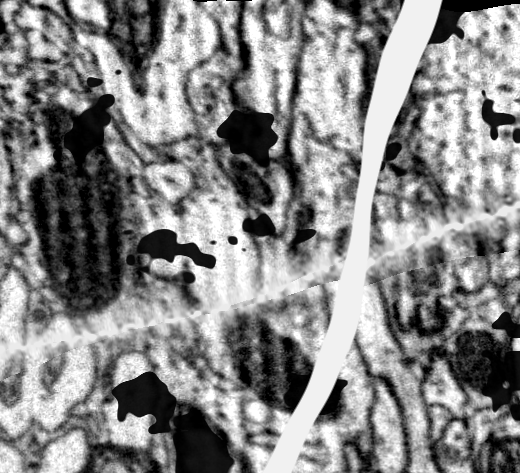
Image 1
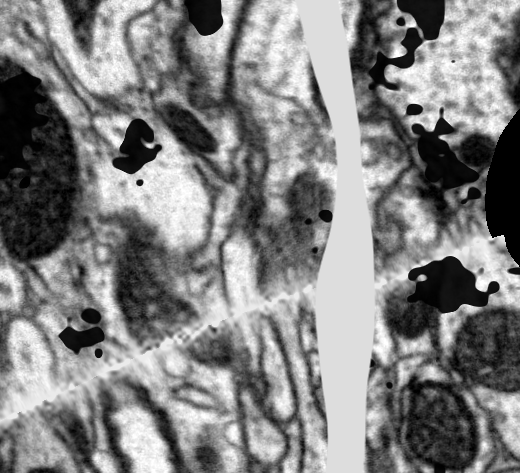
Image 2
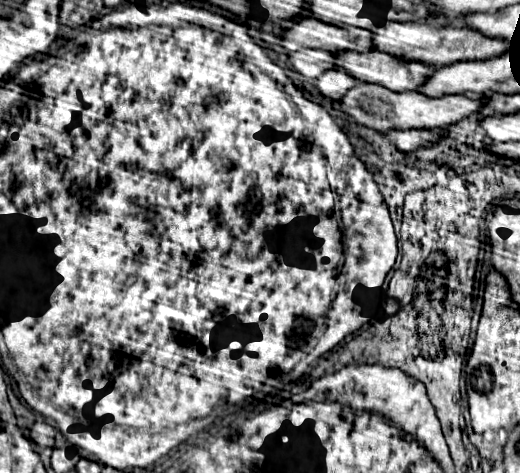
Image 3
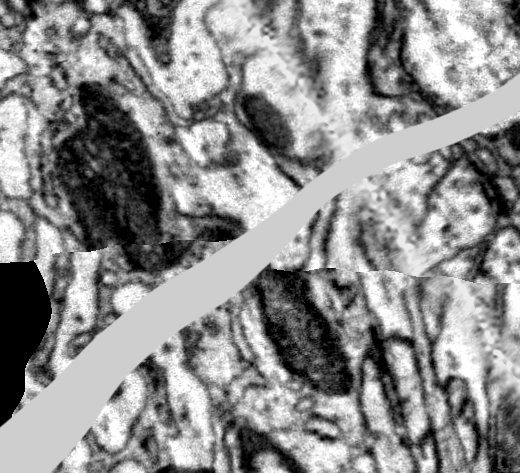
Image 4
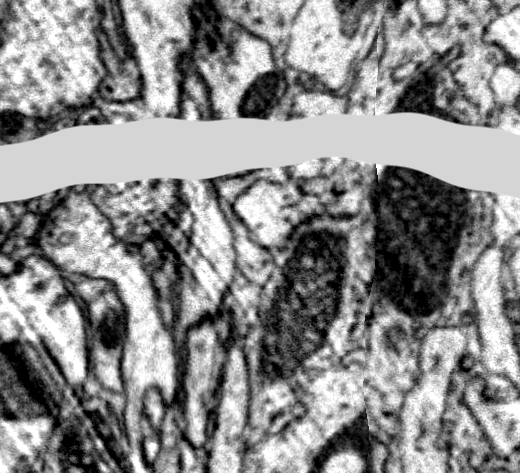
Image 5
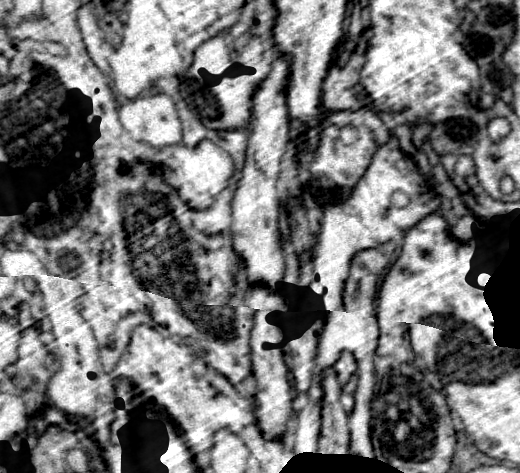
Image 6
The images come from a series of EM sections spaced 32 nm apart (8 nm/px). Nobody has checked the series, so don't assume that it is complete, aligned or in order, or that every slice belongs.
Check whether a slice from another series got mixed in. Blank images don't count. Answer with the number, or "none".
3

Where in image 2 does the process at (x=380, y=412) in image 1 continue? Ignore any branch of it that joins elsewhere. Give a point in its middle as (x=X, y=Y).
(x=279, y=386)

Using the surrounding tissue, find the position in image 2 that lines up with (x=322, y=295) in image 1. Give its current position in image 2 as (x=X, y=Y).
(x=220, y=263)

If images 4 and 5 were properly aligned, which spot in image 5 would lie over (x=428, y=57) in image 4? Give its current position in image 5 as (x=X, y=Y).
(x=80, y=66)

